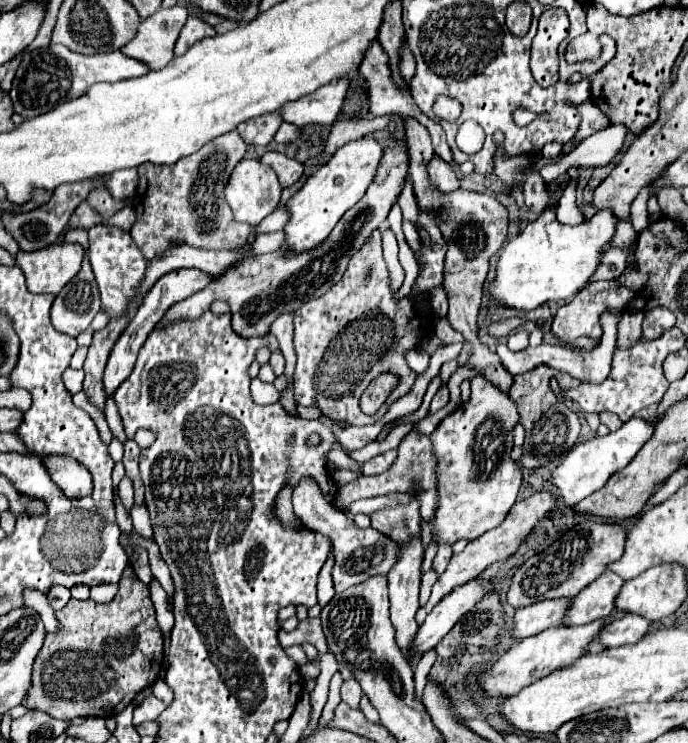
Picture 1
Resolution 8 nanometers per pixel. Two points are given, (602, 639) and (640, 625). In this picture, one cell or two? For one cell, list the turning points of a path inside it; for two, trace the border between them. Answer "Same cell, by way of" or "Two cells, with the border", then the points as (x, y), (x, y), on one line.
Same cell, by way of (621, 636)

